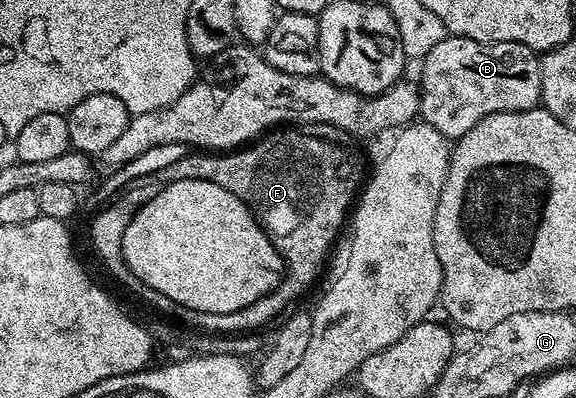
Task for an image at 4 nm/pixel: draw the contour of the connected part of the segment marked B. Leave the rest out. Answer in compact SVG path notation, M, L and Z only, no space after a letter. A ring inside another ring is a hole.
M449 35L421 59L419 117L443 137L458 139L494 113L536 108L541 101L540 54L521 43L484 43Z

